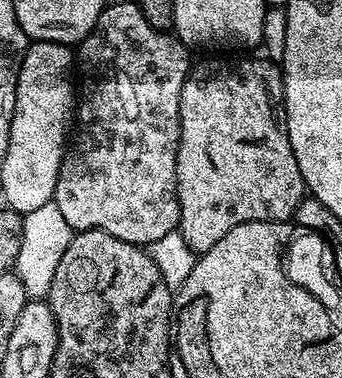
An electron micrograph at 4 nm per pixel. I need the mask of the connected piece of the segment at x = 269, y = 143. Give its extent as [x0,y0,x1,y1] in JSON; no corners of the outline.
[176,59,307,253]

